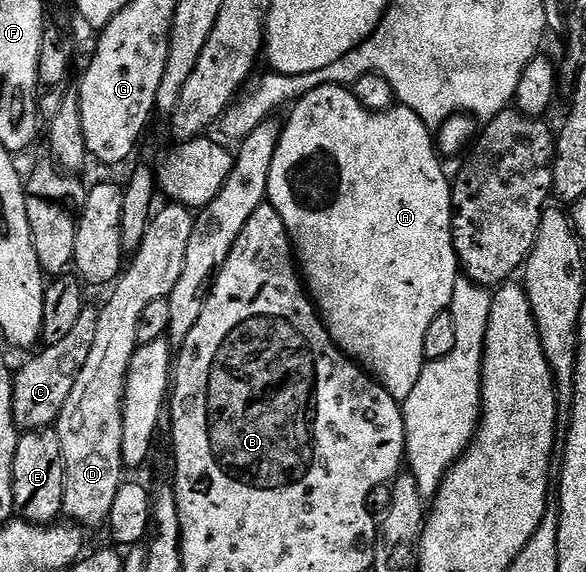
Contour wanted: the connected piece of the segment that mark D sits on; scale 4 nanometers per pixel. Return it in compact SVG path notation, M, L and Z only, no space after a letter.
M174 202L160 207L151 217L149 230L145 230L145 238L139 249L133 254L127 273L110 289L111 297L99 308L97 322L97 339L93 341L93 354L89 354L85 366L81 366L81 374L77 374L77 382L65 406L61 406L59 420L55 423L55 433L61 438L61 454L65 466L65 486L63 487L63 516L84 529L103 528L109 518L109 510L113 510L113 501L117 499L117 490L124 484L125 465L123 462L123 396L127 393L127 375L136 348L140 342L137 338L137 322L141 322L141 314L149 307L149 302L166 300L173 286L177 286L177 278L181 278L181 270L185 270L185 253L189 251L189 238L193 235L196 213L183 204Z

